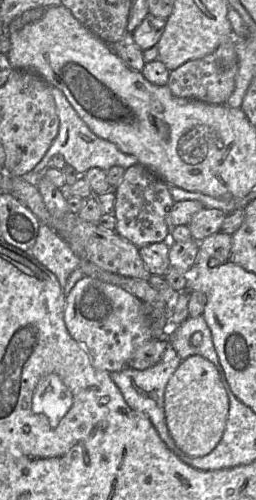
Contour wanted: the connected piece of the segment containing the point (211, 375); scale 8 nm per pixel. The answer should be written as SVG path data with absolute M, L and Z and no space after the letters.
M199 355L182 360L165 391L166 422L177 447L190 457L208 455L223 436L228 413L229 398L215 365Z

